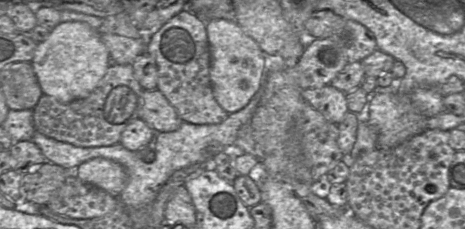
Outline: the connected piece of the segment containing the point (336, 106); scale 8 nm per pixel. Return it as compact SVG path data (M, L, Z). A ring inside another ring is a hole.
M330 84L320 88L302 90L301 93L306 103L336 125L348 112L346 93Z

